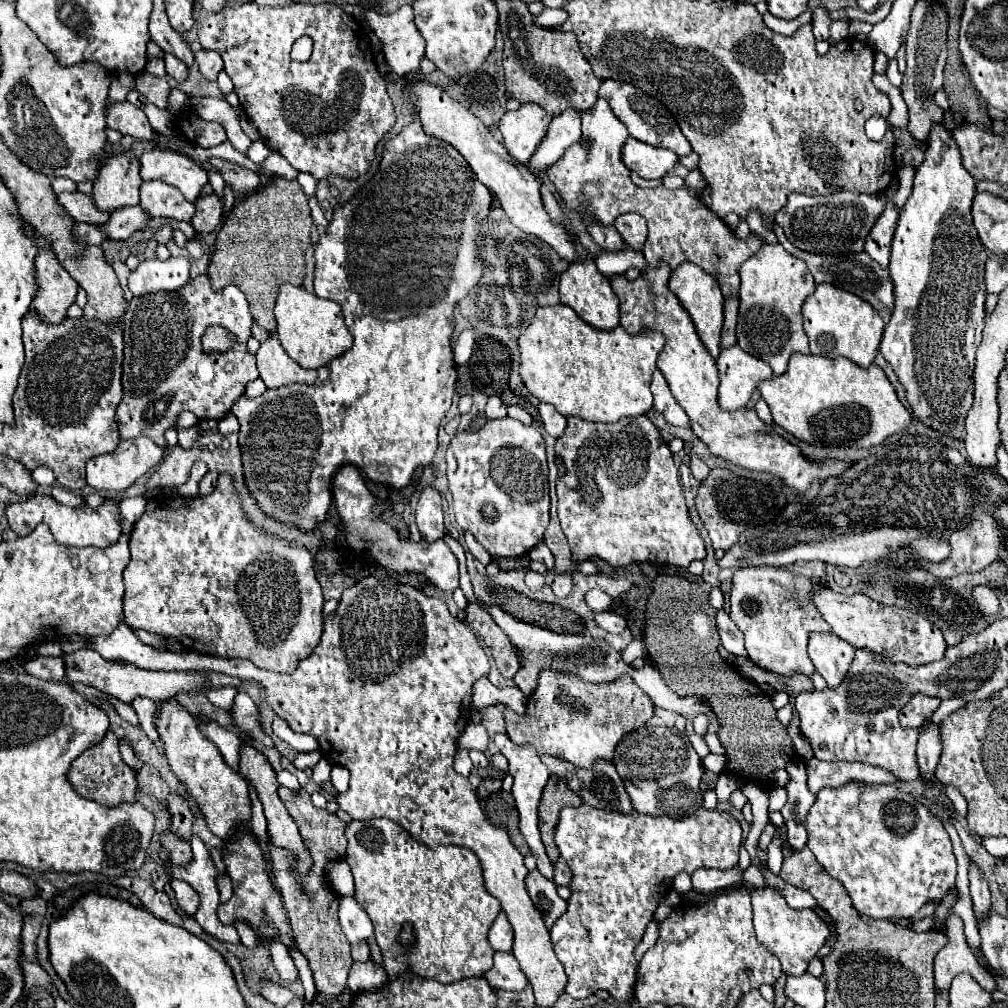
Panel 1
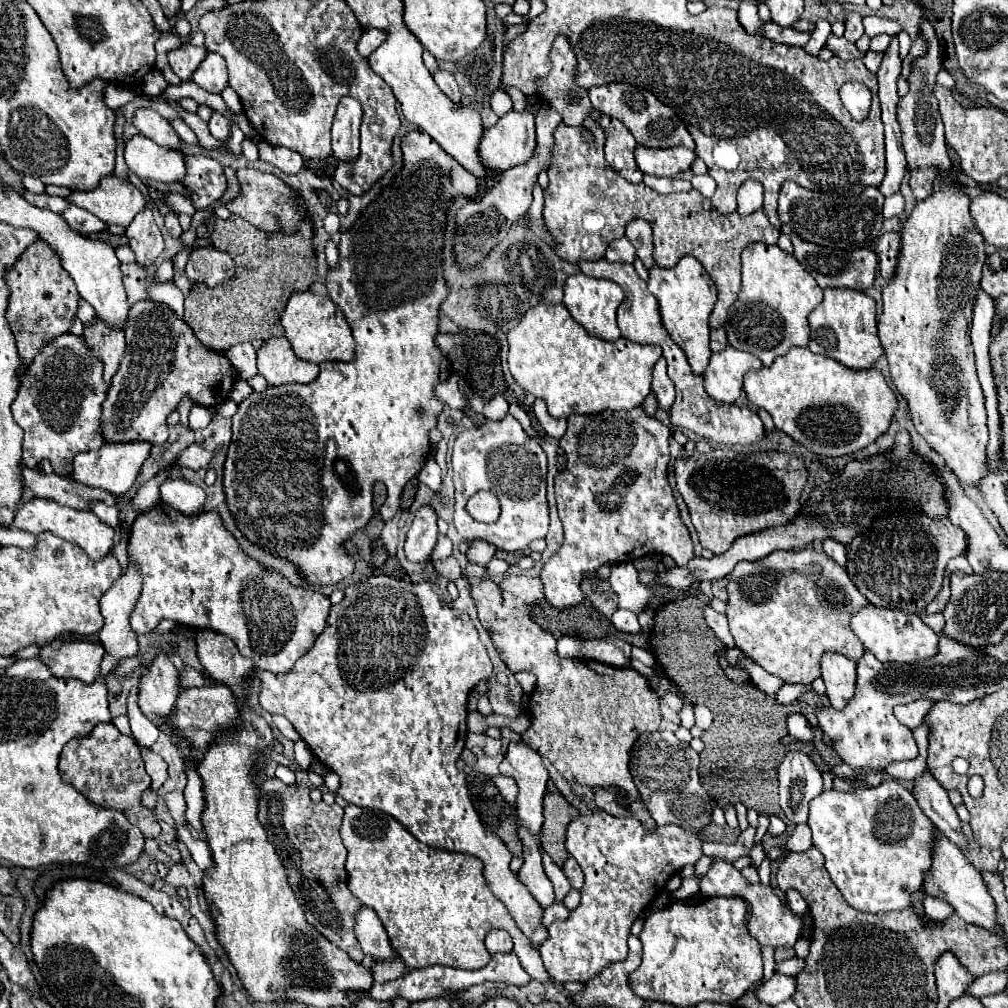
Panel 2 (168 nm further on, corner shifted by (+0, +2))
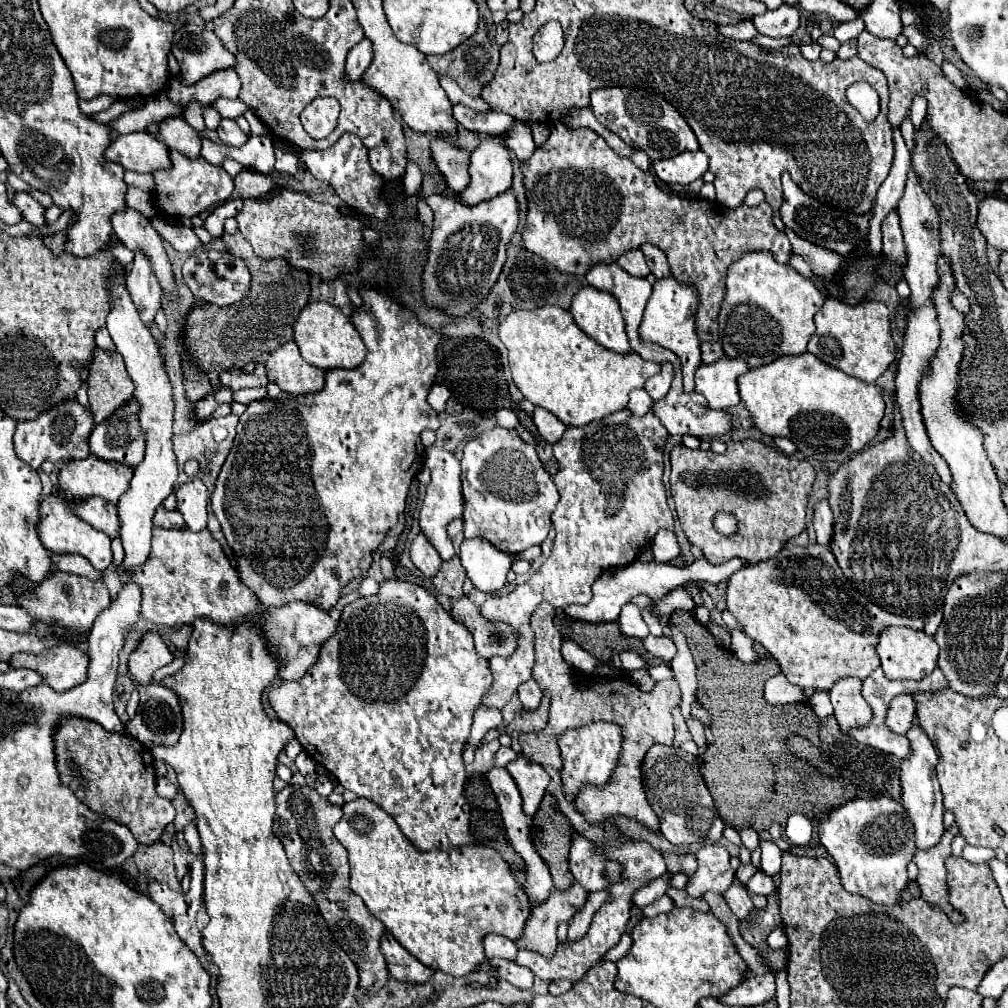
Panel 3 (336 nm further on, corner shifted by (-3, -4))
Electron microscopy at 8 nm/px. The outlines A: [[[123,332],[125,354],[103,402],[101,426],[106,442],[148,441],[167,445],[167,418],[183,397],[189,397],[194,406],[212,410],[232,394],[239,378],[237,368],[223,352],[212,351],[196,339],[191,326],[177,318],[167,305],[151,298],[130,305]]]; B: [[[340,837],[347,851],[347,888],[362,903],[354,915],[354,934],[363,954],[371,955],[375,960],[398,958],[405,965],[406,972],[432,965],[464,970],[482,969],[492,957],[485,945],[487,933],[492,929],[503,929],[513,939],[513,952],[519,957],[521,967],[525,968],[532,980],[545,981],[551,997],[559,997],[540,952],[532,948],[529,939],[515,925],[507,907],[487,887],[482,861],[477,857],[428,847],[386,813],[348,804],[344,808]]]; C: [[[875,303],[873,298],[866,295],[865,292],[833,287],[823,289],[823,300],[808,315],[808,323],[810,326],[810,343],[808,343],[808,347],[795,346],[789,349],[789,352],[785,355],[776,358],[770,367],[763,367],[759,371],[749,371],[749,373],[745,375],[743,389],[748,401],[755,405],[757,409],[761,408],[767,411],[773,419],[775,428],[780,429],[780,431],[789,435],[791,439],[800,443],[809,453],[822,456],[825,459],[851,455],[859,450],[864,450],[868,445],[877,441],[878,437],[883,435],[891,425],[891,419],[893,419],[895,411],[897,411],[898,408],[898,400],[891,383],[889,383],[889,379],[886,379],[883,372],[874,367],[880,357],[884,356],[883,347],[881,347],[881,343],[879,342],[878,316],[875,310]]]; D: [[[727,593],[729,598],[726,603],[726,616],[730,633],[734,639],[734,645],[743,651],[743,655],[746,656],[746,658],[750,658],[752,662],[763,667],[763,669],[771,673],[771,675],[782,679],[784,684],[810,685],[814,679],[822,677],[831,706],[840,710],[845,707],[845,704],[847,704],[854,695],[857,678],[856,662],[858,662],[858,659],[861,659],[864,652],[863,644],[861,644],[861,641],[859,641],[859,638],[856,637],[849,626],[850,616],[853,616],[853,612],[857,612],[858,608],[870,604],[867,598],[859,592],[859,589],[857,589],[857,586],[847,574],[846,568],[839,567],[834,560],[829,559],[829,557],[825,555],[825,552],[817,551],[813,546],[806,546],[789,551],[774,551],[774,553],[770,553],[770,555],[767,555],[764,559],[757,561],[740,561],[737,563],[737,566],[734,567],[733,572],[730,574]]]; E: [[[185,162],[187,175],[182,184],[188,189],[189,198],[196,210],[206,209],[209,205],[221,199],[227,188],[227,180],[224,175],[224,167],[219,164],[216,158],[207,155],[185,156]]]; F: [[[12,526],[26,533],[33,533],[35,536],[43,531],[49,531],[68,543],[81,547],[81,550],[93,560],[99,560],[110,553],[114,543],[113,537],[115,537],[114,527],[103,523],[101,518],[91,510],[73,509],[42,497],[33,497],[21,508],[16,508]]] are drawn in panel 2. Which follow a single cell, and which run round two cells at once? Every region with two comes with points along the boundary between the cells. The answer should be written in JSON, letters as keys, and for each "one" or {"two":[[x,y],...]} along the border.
{"A":"one","B":{"two":[[362,906],[368,906],[376,914],[388,936],[390,946],[394,950],[396,957]]},"C":{"two":[[807,348],[816,354],[835,358],[849,368],[863,369],[870,366],[873,367]]},"D":{"two":[[855,662],[844,654],[826,651],[819,660],[821,676]]},"E":"one","F":"one"}

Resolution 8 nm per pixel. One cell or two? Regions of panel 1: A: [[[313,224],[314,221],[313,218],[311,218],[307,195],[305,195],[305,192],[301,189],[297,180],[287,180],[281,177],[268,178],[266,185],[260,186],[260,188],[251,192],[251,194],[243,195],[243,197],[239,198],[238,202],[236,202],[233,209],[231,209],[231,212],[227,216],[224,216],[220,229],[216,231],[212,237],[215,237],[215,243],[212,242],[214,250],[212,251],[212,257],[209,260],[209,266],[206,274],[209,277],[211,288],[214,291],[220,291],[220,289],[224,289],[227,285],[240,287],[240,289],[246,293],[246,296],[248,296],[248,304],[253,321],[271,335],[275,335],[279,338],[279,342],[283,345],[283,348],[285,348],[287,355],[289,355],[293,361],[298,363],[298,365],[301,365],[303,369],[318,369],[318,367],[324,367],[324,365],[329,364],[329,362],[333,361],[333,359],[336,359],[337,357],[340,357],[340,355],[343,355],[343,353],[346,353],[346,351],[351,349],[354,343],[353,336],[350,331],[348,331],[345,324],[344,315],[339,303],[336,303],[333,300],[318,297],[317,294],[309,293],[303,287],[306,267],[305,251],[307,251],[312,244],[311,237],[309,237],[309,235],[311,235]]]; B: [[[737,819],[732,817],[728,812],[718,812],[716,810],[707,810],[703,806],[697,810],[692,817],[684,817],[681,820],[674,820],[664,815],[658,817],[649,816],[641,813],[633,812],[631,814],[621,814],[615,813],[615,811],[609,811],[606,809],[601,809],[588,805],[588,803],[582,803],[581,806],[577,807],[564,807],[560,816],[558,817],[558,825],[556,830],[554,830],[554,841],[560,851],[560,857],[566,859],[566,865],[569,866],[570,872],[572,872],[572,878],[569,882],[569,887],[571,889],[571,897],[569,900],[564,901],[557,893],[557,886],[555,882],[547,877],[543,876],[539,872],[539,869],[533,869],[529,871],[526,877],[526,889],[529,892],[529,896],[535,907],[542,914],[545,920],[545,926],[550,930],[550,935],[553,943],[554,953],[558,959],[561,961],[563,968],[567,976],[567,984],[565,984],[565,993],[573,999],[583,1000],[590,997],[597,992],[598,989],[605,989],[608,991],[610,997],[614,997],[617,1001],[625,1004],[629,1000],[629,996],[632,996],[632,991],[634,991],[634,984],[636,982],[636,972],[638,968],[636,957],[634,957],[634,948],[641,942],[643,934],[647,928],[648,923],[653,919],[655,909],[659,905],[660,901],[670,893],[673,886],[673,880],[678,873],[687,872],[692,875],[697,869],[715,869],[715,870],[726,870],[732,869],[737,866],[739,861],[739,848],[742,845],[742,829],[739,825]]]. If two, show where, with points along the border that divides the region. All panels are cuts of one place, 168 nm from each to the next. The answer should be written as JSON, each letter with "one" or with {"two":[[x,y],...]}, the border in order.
{"A":{"two":[[302,286],[288,281],[279,288],[273,308],[276,324],[275,334]]},"B":{"two":[[567,901],[565,910],[549,929]]}}

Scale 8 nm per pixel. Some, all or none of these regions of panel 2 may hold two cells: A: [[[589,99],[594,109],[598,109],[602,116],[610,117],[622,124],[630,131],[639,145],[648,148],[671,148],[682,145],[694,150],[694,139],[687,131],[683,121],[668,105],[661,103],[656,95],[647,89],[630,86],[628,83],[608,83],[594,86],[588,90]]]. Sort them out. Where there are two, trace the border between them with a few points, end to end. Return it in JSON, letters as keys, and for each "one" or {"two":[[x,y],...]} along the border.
{"A":"one"}

